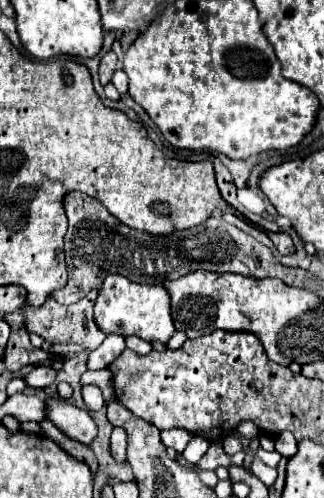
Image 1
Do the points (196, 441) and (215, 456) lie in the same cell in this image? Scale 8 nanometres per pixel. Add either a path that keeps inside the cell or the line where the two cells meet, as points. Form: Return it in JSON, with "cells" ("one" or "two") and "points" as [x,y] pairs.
{"cells":"two","points":[[196,467],[198,463],[200,463],[201,458],[205,455],[205,452],[207,452],[207,450],[209,449],[210,443]]}

